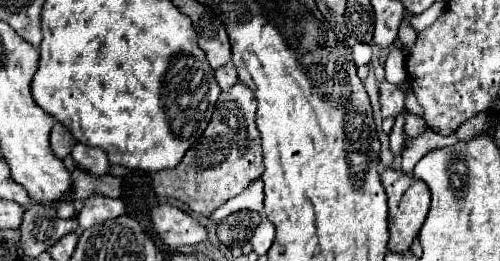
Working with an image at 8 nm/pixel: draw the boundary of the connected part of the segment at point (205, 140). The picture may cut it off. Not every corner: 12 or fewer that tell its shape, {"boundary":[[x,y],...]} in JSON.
{"boundary":[[236,82],[154,190],[210,216],[264,172],[254,92]]}

